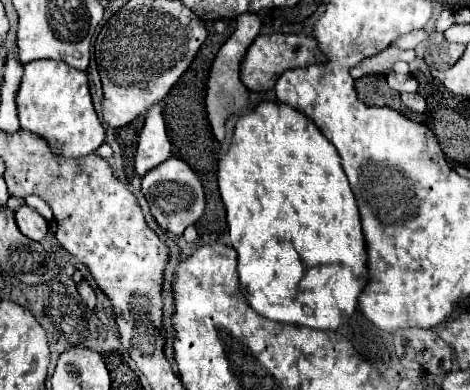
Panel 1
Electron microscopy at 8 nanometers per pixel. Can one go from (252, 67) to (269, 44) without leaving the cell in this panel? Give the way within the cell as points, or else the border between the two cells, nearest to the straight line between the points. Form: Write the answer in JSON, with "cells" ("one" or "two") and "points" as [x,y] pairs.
{"cells":"one","points":[[267,62]]}

